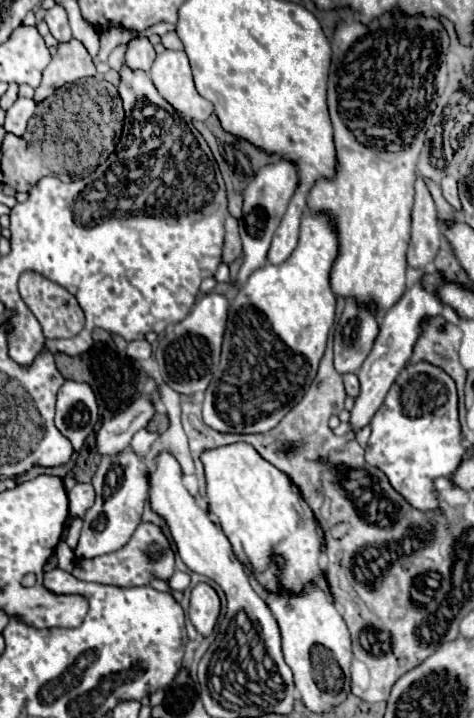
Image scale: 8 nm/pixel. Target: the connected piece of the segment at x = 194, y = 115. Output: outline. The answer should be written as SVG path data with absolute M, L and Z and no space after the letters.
M165 50L165 52L157 54L157 58L155 58L155 62L153 62L151 70L149 70L149 76L151 76L155 88L159 90L159 94L161 94L177 112L189 116L192 123L201 122L201 124L203 124L203 134L207 136L206 142L215 157L215 154L217 154L217 144L219 144L219 142L215 142L215 136L213 136L212 132L209 131L209 134L205 132L208 128L203 122L203 120L207 120L207 118L213 114L213 104L197 94L197 90L195 90L195 86L193 86L193 74L191 74L191 66L189 66L187 54L185 54L183 50Z

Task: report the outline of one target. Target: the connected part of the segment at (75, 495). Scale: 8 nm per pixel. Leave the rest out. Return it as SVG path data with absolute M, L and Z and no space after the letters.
M75 484L73 490L69 492L69 512L71 520L74 518L83 518L89 506L93 506L95 494L91 484Z

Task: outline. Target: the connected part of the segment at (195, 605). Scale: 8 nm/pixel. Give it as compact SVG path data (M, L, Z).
M197 584L191 592L189 618L195 630L203 636L209 636L215 628L215 622L221 612L221 602L217 592L209 584Z

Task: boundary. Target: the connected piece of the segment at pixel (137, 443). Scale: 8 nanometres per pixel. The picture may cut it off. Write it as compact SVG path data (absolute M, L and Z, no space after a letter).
M139 430L135 436L133 436L133 440L131 440L131 448L133 450L137 450L139 454L145 454L145 452L149 452L149 448L153 446L153 442L157 440L157 432L151 432L151 430Z

